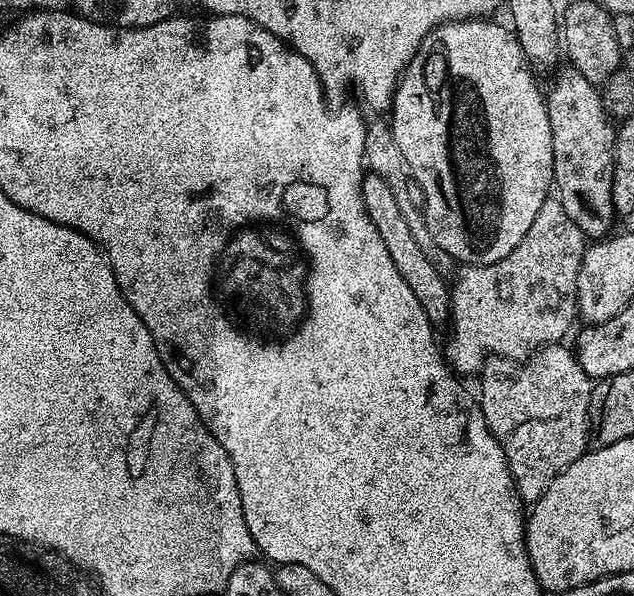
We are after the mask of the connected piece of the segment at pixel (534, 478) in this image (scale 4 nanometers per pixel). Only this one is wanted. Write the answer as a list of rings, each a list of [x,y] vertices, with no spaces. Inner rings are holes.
[[[550,345],[542,347],[530,354],[528,358],[518,365],[514,360],[503,359],[500,357],[489,357],[485,360],[484,367],[479,372],[481,383],[481,395],[479,394],[479,402],[481,404],[481,412],[487,421],[487,425],[491,429],[491,433],[495,437],[495,441],[499,441],[499,445],[503,449],[503,453],[507,457],[507,465],[509,472],[513,478],[513,483],[517,487],[517,493],[521,496],[526,504],[532,505],[537,502],[539,497],[543,497],[543,493],[547,489],[547,485],[551,485],[551,481],[563,469],[567,469],[567,465],[571,465],[577,458],[585,454],[591,443],[591,428],[589,426],[589,406],[591,405],[591,393],[593,392],[594,380],[589,378],[589,374],[585,372],[577,361],[577,356],[572,350],[569,351],[565,345]]]

